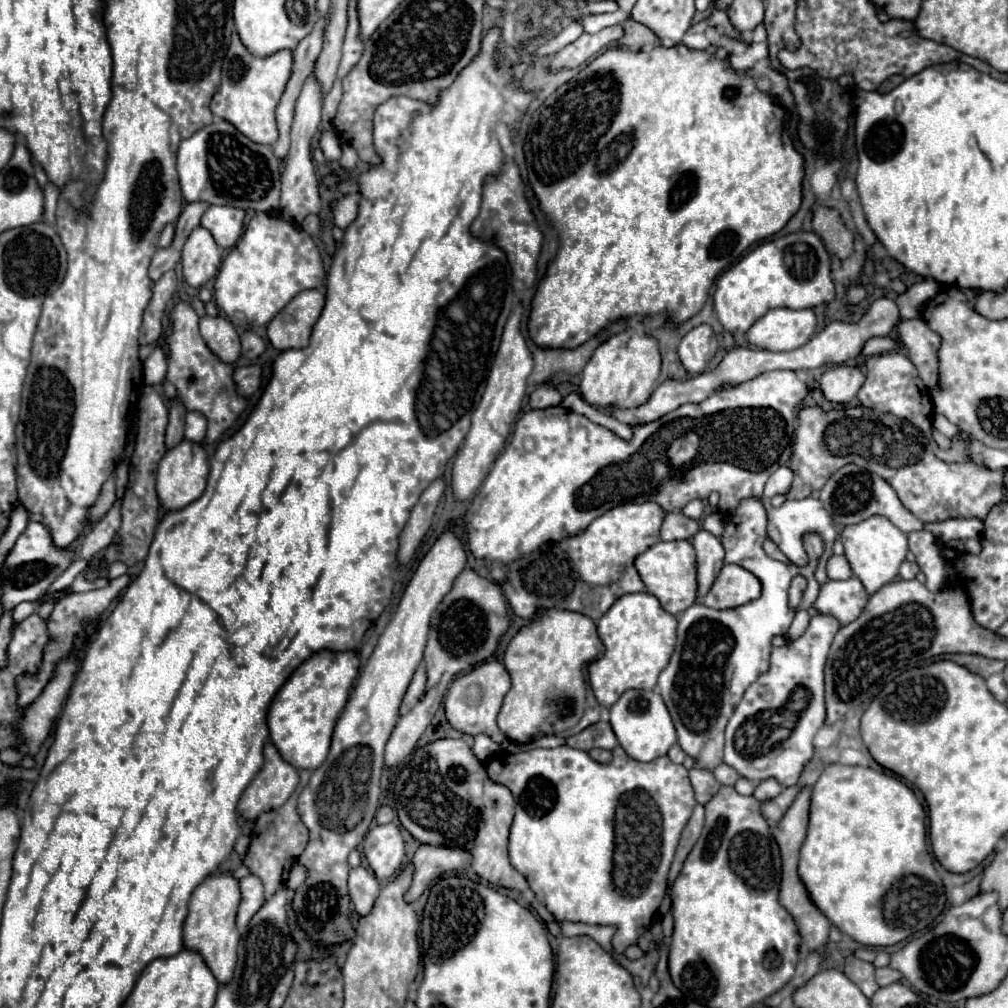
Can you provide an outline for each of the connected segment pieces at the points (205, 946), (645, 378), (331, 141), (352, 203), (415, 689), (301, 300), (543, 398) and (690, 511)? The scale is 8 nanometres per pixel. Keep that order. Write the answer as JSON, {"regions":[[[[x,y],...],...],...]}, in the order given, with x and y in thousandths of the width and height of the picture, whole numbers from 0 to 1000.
{"regions":[[[[225,866],[209,868],[191,884],[191,890],[188,894],[188,908],[182,918],[182,941],[197,945],[219,977],[229,973],[235,955],[237,936],[237,924],[233,920],[235,900],[237,900],[237,874]]],[[[612,330],[590,346],[586,358],[580,362],[576,370],[574,390],[584,402],[594,406],[634,404],[634,400],[642,400],[642,396],[650,388],[654,364],[656,352],[654,342],[648,334],[634,330]]],[[[320,130],[316,138],[316,146],[324,160],[336,160],[338,158],[338,146],[334,142],[334,134],[330,130]]],[[[356,191],[350,193],[342,193],[338,199],[330,201],[330,221],[342,229],[352,217],[354,217],[354,207],[356,207]]],[[[416,660],[416,662],[414,662],[414,666],[412,666],[412,670],[410,670],[410,676],[408,676],[408,680],[406,680],[406,684],[404,684],[402,691],[400,691],[398,705],[396,705],[398,709],[400,709],[400,707],[404,707],[408,701],[412,701],[412,697],[416,695],[416,691],[420,691],[420,688],[422,688],[422,676],[424,676],[422,662],[420,662],[420,660]]],[[[316,287],[299,289],[265,324],[269,342],[277,348],[305,344],[309,326],[322,303],[322,291]]],[[[539,382],[539,384],[533,384],[531,390],[527,392],[527,398],[525,398],[525,404],[527,406],[539,406],[539,404],[551,404],[557,400],[557,392],[555,388],[551,388],[549,384],[545,382]]],[[[688,495],[686,499],[682,499],[678,503],[678,511],[686,513],[686,515],[693,515],[695,509],[697,509],[697,497],[693,497],[693,495]]]]}

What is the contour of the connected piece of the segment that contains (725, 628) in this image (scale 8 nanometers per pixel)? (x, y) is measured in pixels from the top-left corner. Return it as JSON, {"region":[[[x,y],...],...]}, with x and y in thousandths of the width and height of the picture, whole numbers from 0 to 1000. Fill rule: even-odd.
{"region":[[[737,495],[733,503],[719,513],[719,527],[715,539],[719,543],[719,559],[729,559],[745,566],[755,576],[755,592],[719,606],[707,606],[695,598],[686,600],[674,610],[672,640],[664,660],[654,670],[654,688],[668,711],[672,723],[672,737],[689,753],[691,761],[707,765],[717,755],[719,719],[727,709],[739,684],[757,668],[763,666],[765,634],[779,630],[789,608],[803,604],[813,588],[813,578],[807,570],[809,559],[816,547],[816,537],[811,529],[803,531],[803,561],[791,563],[787,559],[767,557],[759,553],[759,507],[753,495]],[[789,570],[801,574],[801,588],[797,588],[795,602],[783,602],[783,578]]]}

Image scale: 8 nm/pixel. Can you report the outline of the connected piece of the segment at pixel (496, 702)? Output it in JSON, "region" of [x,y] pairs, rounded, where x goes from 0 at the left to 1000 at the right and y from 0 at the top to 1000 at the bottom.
{"region":[[[481,656],[475,662],[471,662],[469,666],[453,672],[447,682],[445,688],[439,695],[441,701],[441,711],[447,717],[449,723],[463,727],[463,729],[483,729],[487,731],[491,737],[499,737],[503,733],[503,729],[499,729],[493,721],[493,707],[497,703],[499,691],[503,689],[507,682],[507,672],[501,666],[501,662],[495,656]]]}

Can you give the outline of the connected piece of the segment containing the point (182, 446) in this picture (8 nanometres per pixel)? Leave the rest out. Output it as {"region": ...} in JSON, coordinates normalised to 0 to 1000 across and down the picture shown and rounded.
{"region":[[[180,438],[176,443],[164,449],[156,467],[156,493],[160,497],[162,507],[178,507],[186,499],[193,497],[201,487],[207,471],[207,459],[201,443],[197,439]]]}

